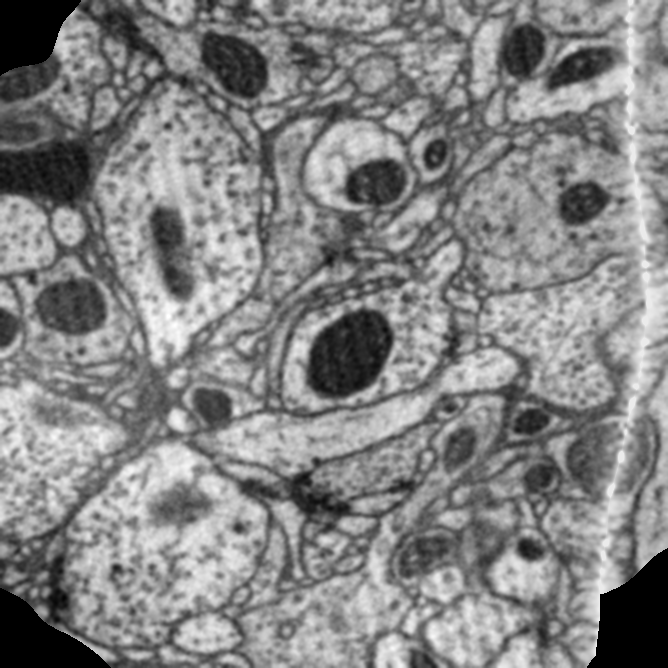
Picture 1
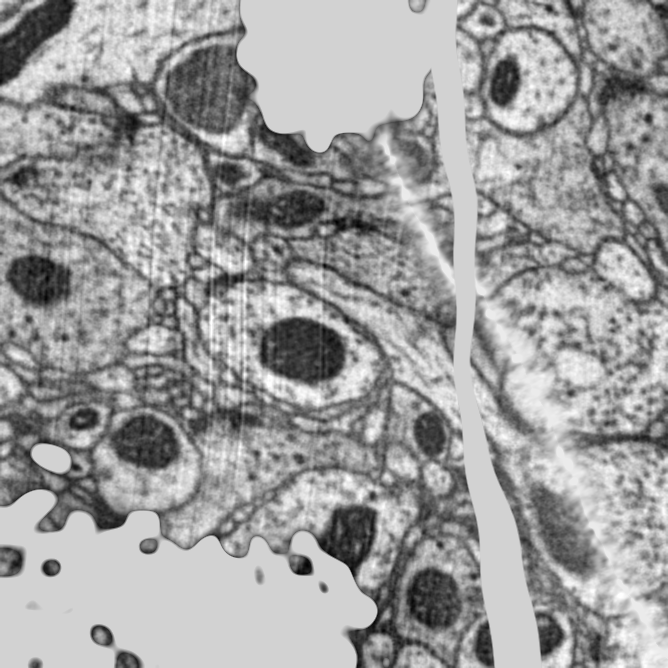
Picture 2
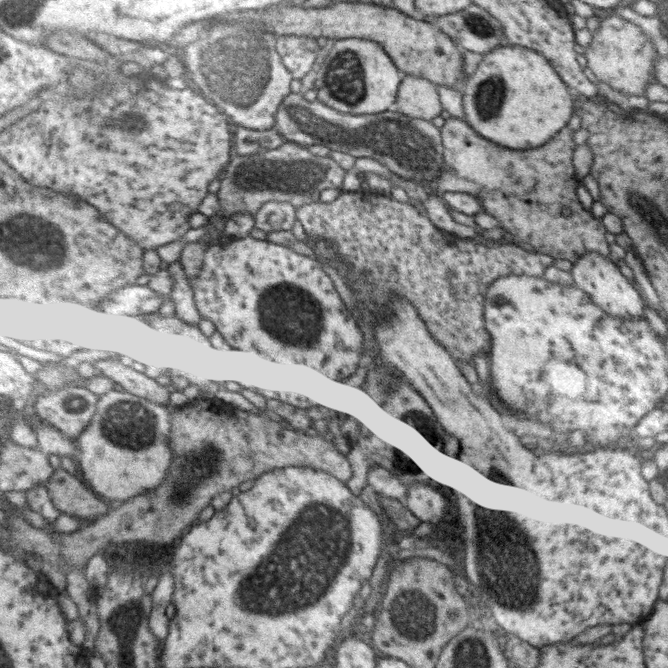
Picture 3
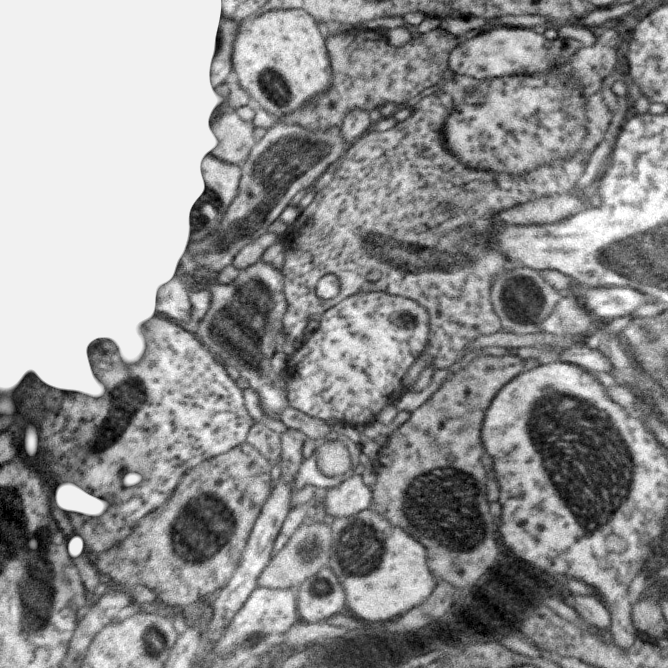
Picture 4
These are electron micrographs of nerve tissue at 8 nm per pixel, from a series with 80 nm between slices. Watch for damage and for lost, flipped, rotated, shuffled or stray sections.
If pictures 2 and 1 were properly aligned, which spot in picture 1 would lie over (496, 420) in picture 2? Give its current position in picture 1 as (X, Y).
(184, 440)

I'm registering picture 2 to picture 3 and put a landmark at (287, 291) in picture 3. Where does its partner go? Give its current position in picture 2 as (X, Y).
(293, 327)

